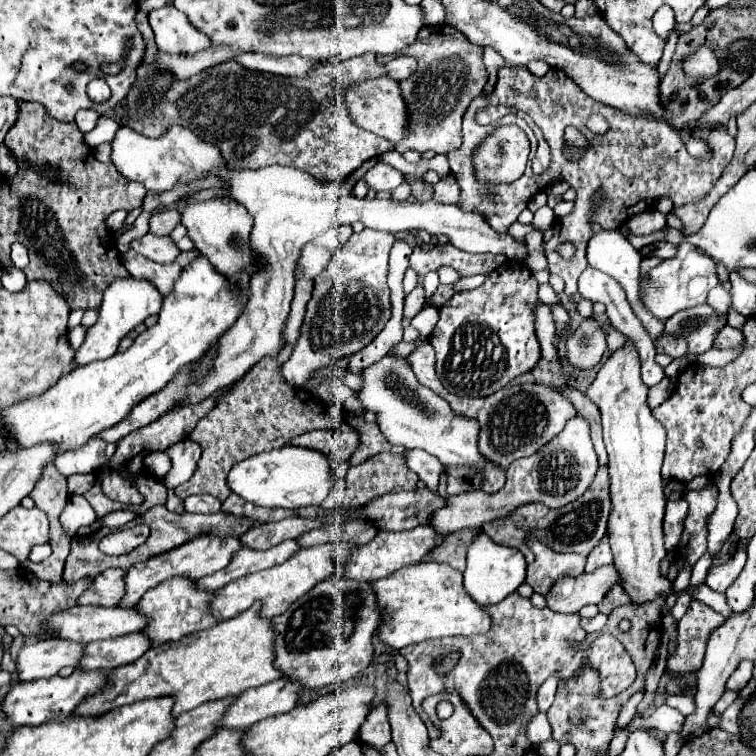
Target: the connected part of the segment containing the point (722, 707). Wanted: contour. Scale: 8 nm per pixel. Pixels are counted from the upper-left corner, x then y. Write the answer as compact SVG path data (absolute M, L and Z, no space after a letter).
M726 690L719 701L715 704L713 708L714 712L722 714L734 702L737 696L737 692Z

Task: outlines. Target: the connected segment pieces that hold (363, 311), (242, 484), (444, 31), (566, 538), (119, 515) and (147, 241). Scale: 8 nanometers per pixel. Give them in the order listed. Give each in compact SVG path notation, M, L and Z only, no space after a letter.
M363 229L333 251L327 267L313 285L313 297L307 303L301 335L293 353L281 367L281 375L291 387L303 387L315 369L361 351L383 331L385 323L391 319L387 271L393 243L395 237L387 231Z
M281 447L269 453L253 455L237 463L229 471L227 485L233 493L241 495L245 501L251 501L261 507L297 509L297 507L321 505L321 501L327 497L333 485L331 463L319 451L311 451L303 447Z
M435 25L435 27L423 27L423 31L419 33L419 39L405 47L399 55L411 55L417 59L417 71L405 79L399 81L399 89L403 91L403 99L407 103L407 113L409 113L409 127L407 127L407 135L403 137L403 141L395 143L395 151L405 153L407 149L411 151L435 151L435 153L449 153L453 149L457 149L461 145L461 119L465 109L469 107L471 99L475 95L479 95L489 79L487 67L483 65L483 51L479 51L479 47L475 47L473 43L467 41L467 37L463 33L459 33L455 27L449 25Z
M599 467L591 487L579 499L575 499L575 503L569 503L567 507L561 507L561 509L549 509L549 507L543 507L543 503L523 505L523 507L517 507L515 511L511 511L511 515L499 519L499 521L483 523L481 529L495 543L519 549L523 553L525 561L533 563L533 553L525 545L525 539L529 535L537 537L541 543L545 543L553 551L559 551L559 553L569 553L571 551L571 553L579 553L579 555L589 555L601 543L601 539L607 531L609 513L611 513L609 475L607 475L607 467Z
M113 511L113 513L109 513L109 515L105 515L101 521L103 521L103 525L105 527L109 527L109 529L119 529L119 527L123 527L123 525L127 525L129 521L133 521L137 517L137 513L135 511Z
M149 233L131 241L131 249L157 263L171 263L179 255L179 249L175 247L171 237L157 237Z

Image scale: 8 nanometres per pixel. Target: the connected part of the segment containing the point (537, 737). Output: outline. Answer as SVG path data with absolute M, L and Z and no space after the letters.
M537 713L527 725L527 739L531 745L537 745L541 741L547 741L549 737L551 737L551 727L547 717L543 713Z

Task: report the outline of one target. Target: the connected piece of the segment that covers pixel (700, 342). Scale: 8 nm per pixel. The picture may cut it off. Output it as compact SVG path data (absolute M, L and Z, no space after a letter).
M703 303L699 307L679 311L671 319L665 321L665 333L685 337L689 343L689 353L705 353L713 347L713 339L723 327L723 319L719 319L713 309Z

